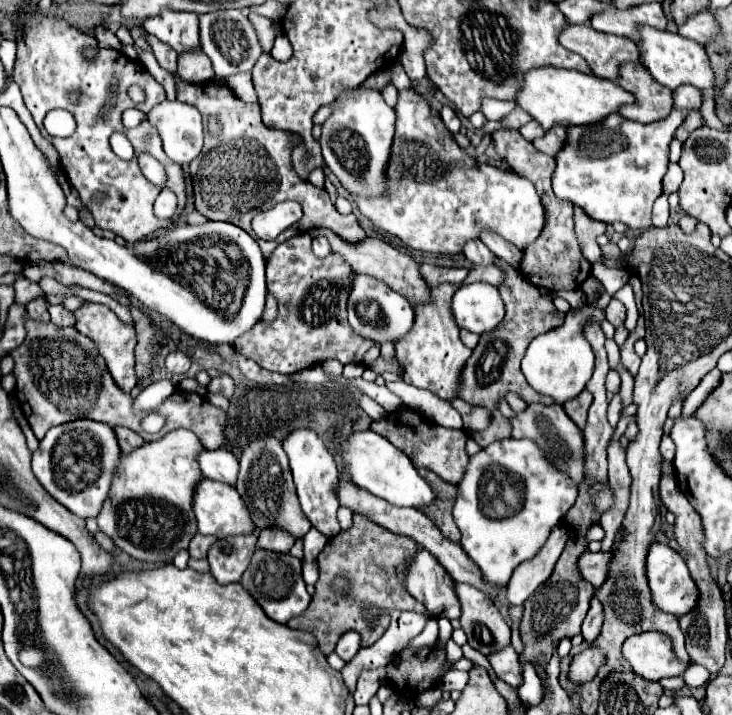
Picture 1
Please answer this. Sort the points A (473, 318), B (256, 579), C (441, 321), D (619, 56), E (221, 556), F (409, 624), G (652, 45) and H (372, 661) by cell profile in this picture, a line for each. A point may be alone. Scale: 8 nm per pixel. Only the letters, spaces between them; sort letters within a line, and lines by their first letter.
A
B
C
D
E
F H
G

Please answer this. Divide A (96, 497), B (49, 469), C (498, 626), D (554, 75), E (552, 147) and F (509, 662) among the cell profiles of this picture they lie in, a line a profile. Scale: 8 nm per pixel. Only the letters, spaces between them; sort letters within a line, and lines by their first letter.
A B
C
D
E
F

